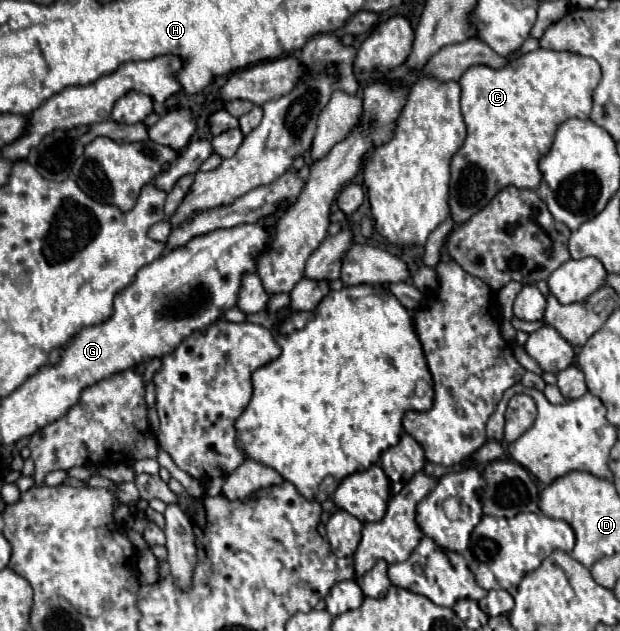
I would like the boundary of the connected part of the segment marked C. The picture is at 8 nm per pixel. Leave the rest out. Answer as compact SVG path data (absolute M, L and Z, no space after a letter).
M543 48L499 70L471 66L459 80L467 138L451 160L449 208L453 222L465 224L507 186L535 190L543 180L539 160L549 152L557 126L569 118L589 118L591 94L599 80L601 68L595 60Z

